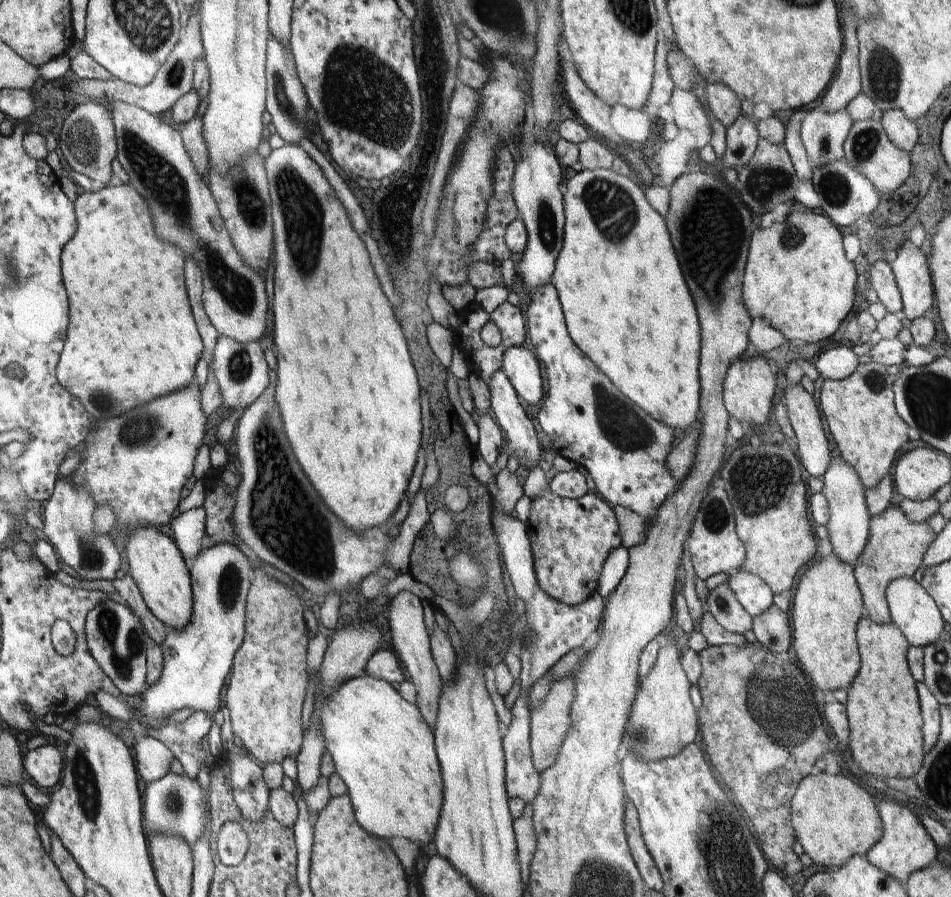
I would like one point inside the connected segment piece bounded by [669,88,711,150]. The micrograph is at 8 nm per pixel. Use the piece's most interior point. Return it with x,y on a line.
688,116

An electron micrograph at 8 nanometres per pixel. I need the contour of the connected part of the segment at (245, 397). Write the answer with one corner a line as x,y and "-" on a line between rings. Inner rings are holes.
219,336
215,350
213,350
213,360
211,360
211,374
215,376
219,384
219,394
221,394
221,414
229,414
233,410
245,410
249,404
253,404
265,388
269,388
267,380
267,364
263,360
263,352
259,348
259,342
249,342
249,344
239,344
231,338

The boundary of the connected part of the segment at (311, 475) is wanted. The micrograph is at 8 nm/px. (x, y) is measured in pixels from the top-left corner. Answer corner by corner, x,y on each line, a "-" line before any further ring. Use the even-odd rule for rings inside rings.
285,144
277,150
271,150
271,154
263,160
265,160
265,176
269,184
269,198
271,198
269,204
271,204
271,220
273,220
273,256
275,256
275,272
273,272
273,354
277,358
275,402
281,412
285,436
291,444
293,456
299,462
311,486
317,490
325,506
341,522
345,522
355,532
363,532
367,528
385,524
387,518
395,514
397,502
401,500
405,488
409,486
409,478
417,462
417,450
421,446
421,406
419,406
417,378
411,366
411,358
407,354
401,324
395,318
395,310
391,308
387,298
381,294
365,244
353,232
345,208
335,198
331,186
323,178
317,164
295,144

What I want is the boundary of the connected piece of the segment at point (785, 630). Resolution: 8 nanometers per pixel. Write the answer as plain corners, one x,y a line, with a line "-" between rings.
777,606
767,608
763,614
753,618
753,634
757,638
757,644
765,648
767,652
787,652
789,642
791,642
791,632
789,632
789,618
783,610

